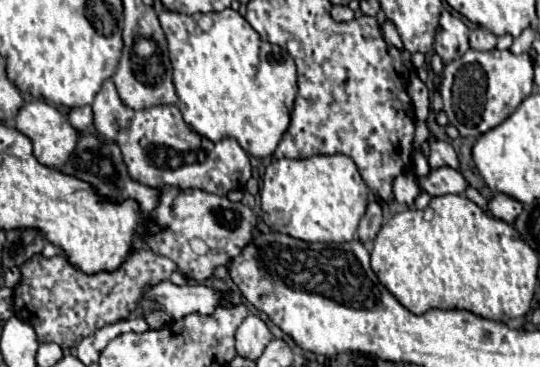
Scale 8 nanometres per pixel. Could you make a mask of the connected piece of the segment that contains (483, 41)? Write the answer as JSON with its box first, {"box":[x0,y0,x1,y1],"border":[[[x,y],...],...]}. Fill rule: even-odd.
{"box":[470,27,496,51],"border":[[[478,27],[470,31],[470,47],[474,51],[490,51],[496,47],[496,35]]]}

